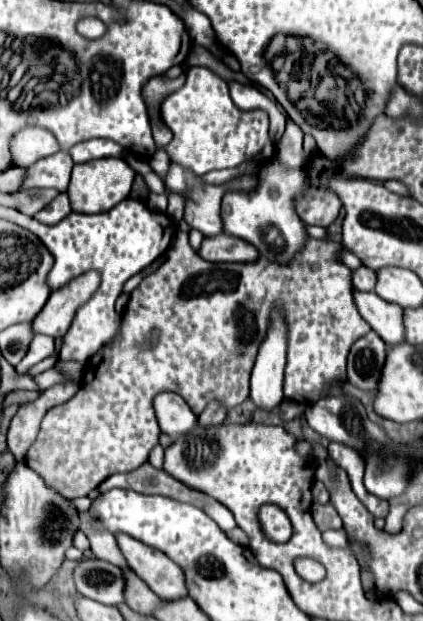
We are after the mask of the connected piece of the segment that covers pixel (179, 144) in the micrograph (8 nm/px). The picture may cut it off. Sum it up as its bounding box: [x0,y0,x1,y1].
[161,67,275,175]

